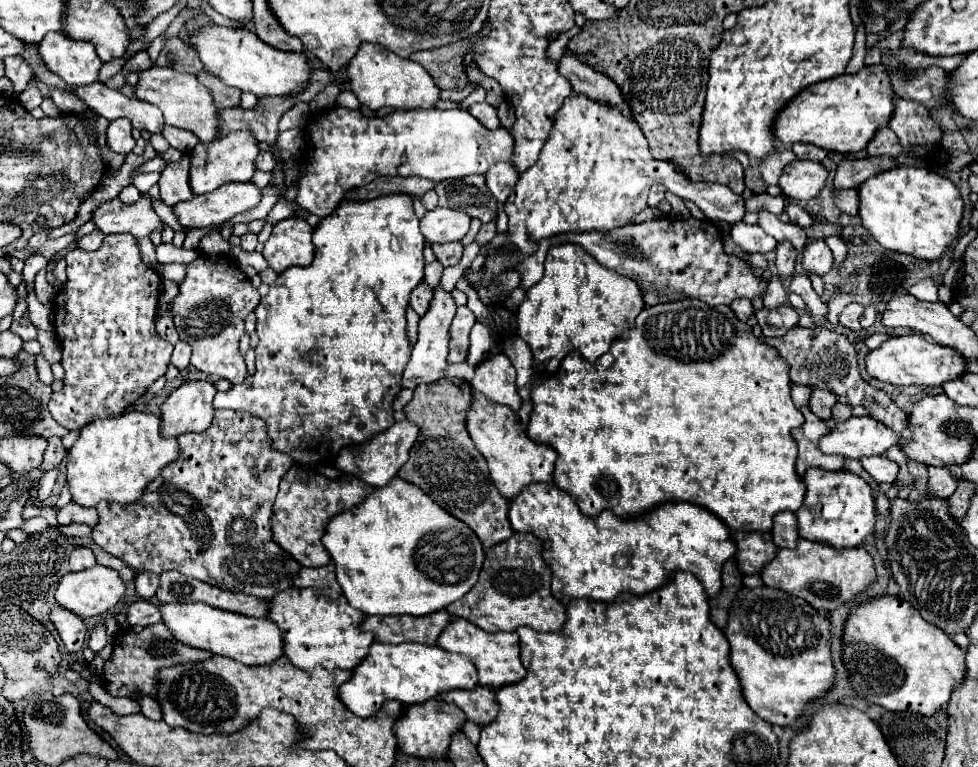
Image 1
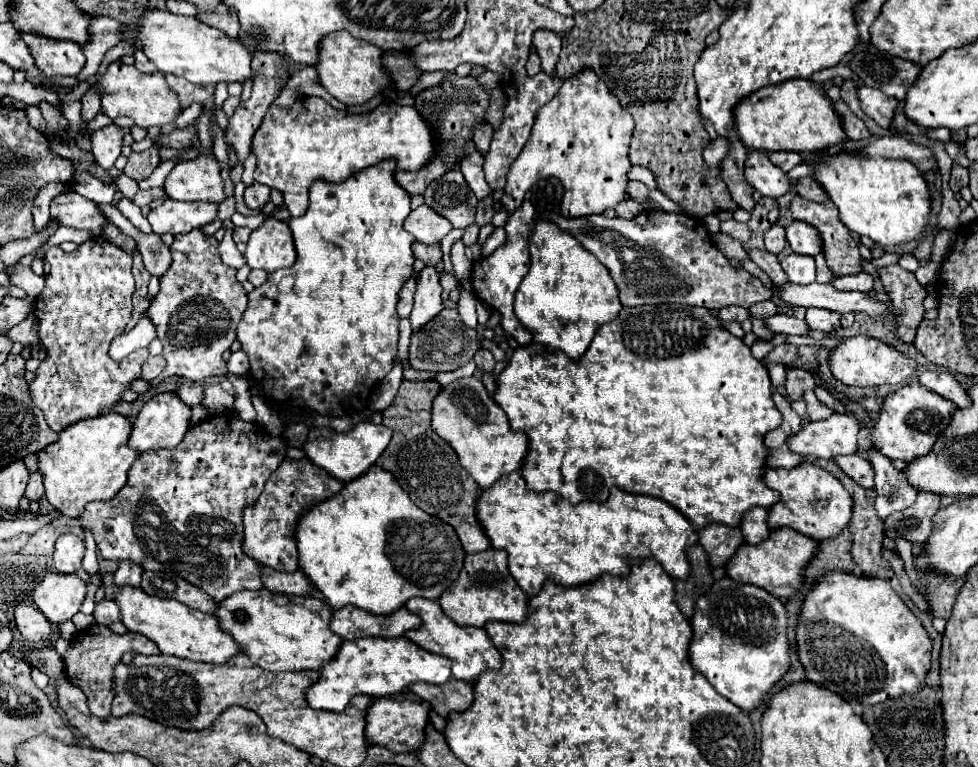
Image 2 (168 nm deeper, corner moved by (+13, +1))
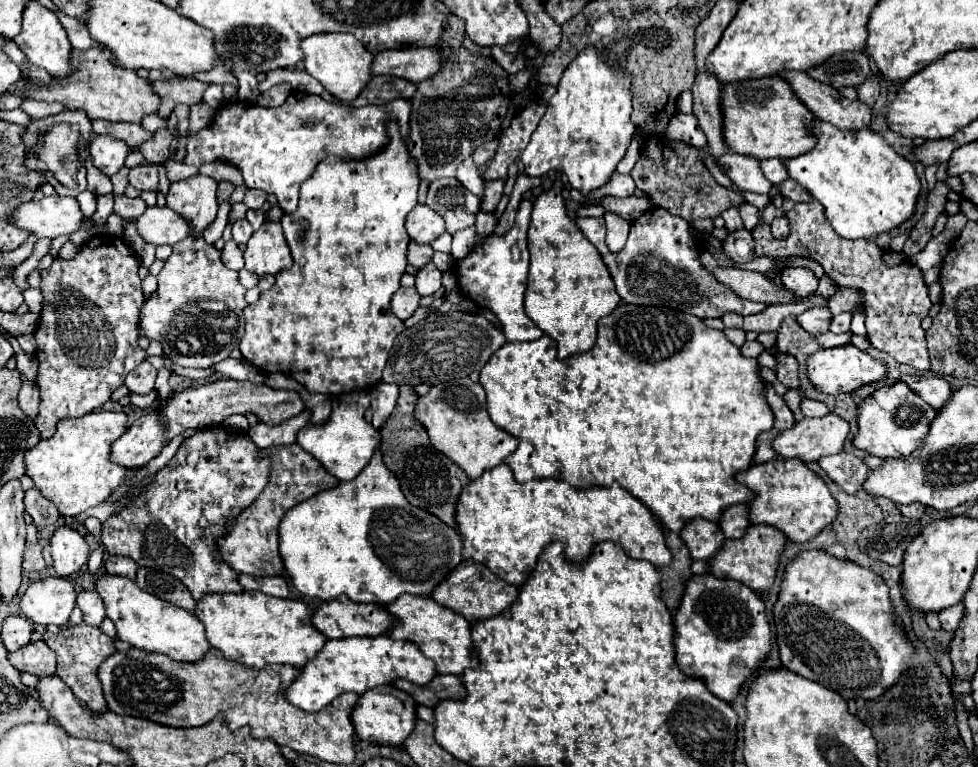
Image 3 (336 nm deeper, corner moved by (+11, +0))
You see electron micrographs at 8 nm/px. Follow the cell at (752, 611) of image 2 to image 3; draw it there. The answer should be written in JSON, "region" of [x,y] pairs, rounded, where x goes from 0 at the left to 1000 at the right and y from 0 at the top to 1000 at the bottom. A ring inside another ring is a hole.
{"region":[[[710,748],[701,759],[697,790],[689,801],[689,847],[697,879],[714,884],[722,897],[748,915],[757,894],[771,881],[787,850],[787,816],[781,801],[781,785],[761,761],[726,748]]]}

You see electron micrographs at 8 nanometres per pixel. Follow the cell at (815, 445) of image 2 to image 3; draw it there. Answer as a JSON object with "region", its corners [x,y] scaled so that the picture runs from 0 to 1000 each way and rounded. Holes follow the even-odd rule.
{"region":[[[845,540],[840,545],[820,545],[812,553],[812,558],[791,571],[791,587],[800,597],[834,602],[840,595],[861,589],[867,561],[867,550],[855,540]]]}

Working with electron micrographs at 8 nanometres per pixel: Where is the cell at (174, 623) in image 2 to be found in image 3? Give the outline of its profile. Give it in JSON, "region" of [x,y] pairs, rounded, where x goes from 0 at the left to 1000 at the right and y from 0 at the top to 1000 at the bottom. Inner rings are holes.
{"region":[[[104,748],[98,756],[98,769],[106,782],[108,803],[119,816],[119,832],[131,837],[133,842],[149,850],[170,853],[182,863],[200,863],[209,855],[209,850],[213,850],[215,840],[209,829],[209,819],[196,798],[190,798],[143,769],[137,759],[129,756],[127,751]]]}

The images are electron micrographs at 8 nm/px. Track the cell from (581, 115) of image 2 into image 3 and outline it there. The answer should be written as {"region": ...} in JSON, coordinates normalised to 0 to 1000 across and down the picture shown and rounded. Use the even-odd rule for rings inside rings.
{"region":[[[607,63],[595,65],[579,89],[579,94],[573,102],[569,123],[560,133],[560,143],[554,151],[548,172],[544,175],[542,188],[532,201],[532,211],[538,216],[540,229],[554,231],[565,222],[577,224],[581,229],[585,245],[593,245],[593,250],[599,256],[605,248],[618,243],[626,224],[630,222],[630,214],[638,206],[642,188],[648,175],[648,162],[644,156],[646,149],[646,120],[644,120],[644,94],[634,89],[624,89],[618,83]]]}

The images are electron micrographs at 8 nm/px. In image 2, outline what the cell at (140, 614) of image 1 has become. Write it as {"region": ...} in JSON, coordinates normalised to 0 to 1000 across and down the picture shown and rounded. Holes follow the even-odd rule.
{"region":[[[104,781],[100,789],[98,789],[98,797],[96,797],[96,804],[100,812],[112,817],[115,812],[119,810],[125,810],[123,807],[123,791],[115,784],[115,781]]]}

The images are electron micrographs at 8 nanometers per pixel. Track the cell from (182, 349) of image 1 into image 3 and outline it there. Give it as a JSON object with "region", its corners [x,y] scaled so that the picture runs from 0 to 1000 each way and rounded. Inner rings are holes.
{"region":[[[147,469],[129,490],[127,501],[135,514],[151,514],[157,508],[157,495],[160,495],[160,480]]]}

